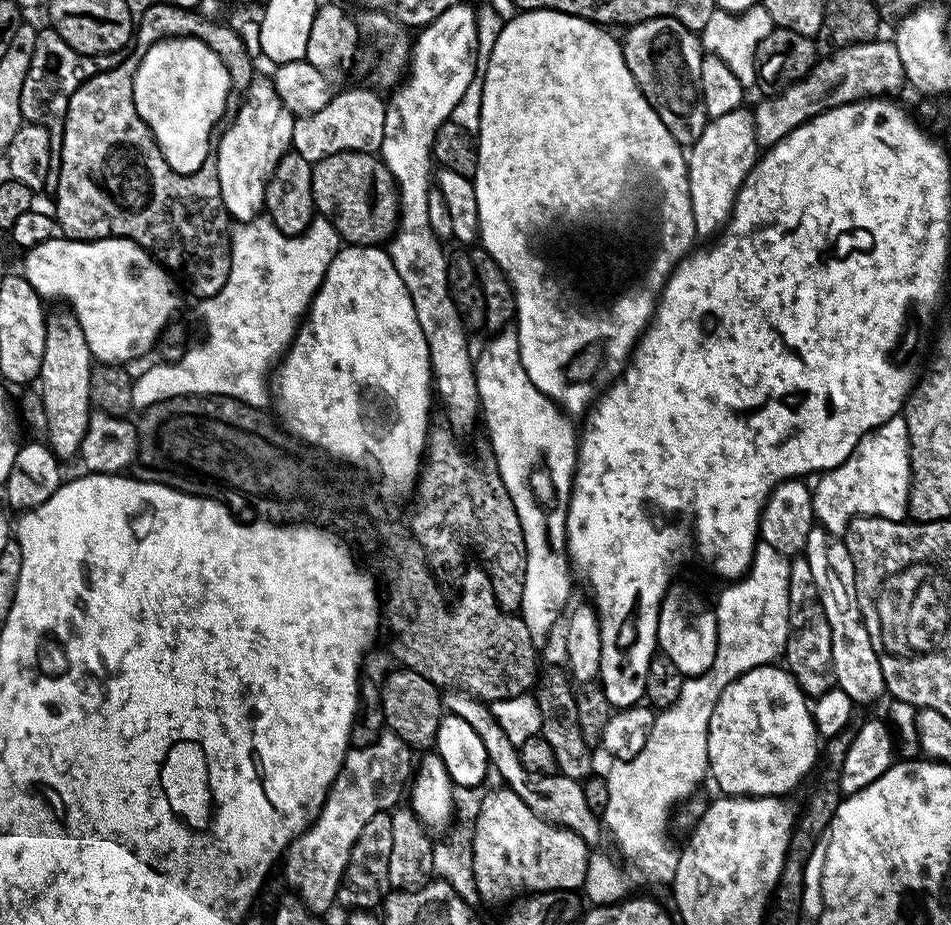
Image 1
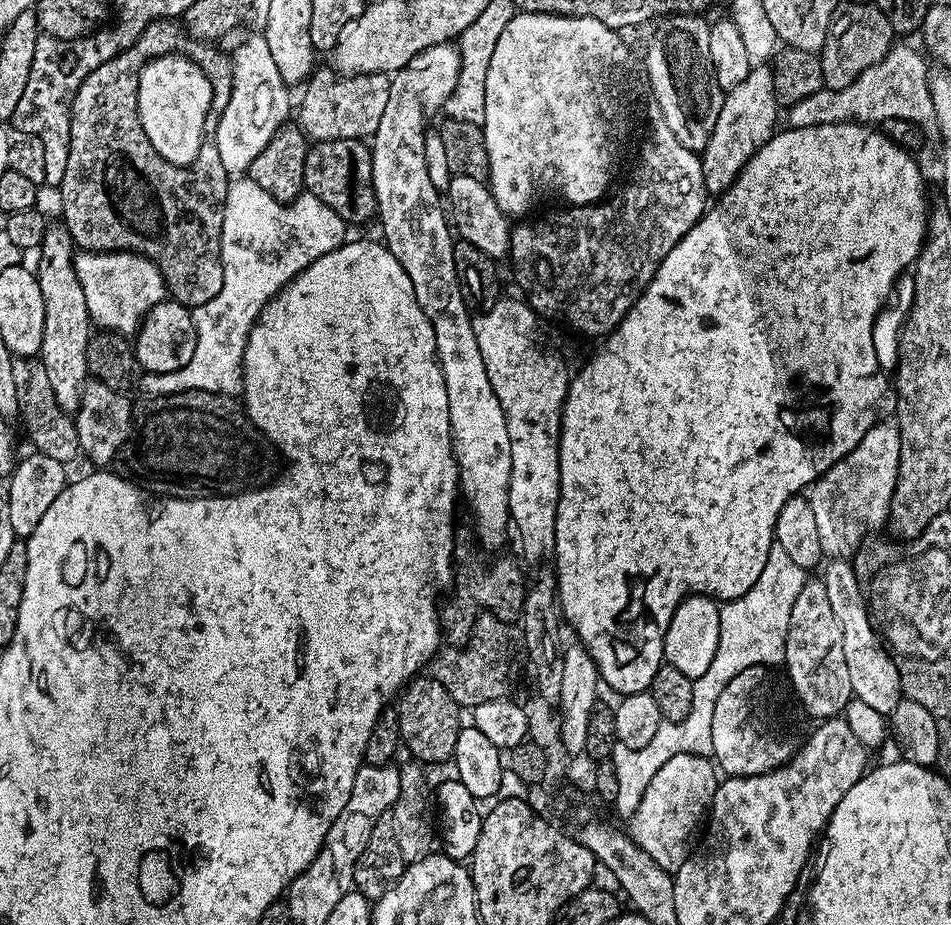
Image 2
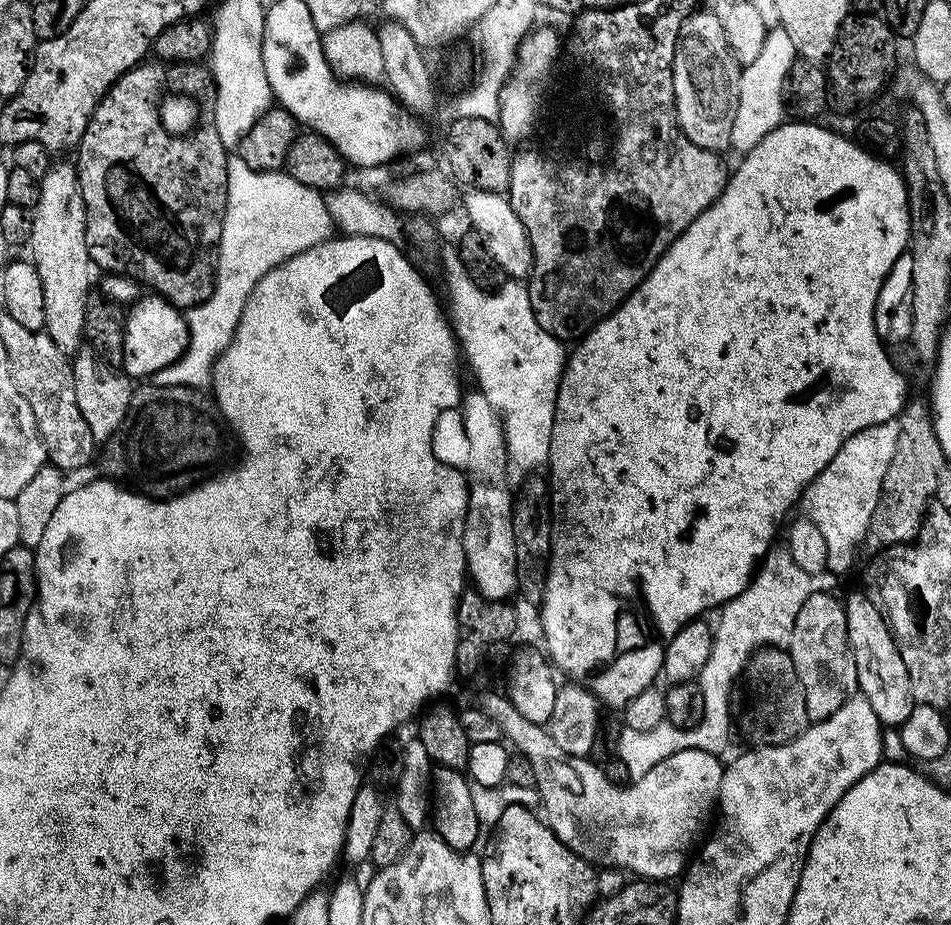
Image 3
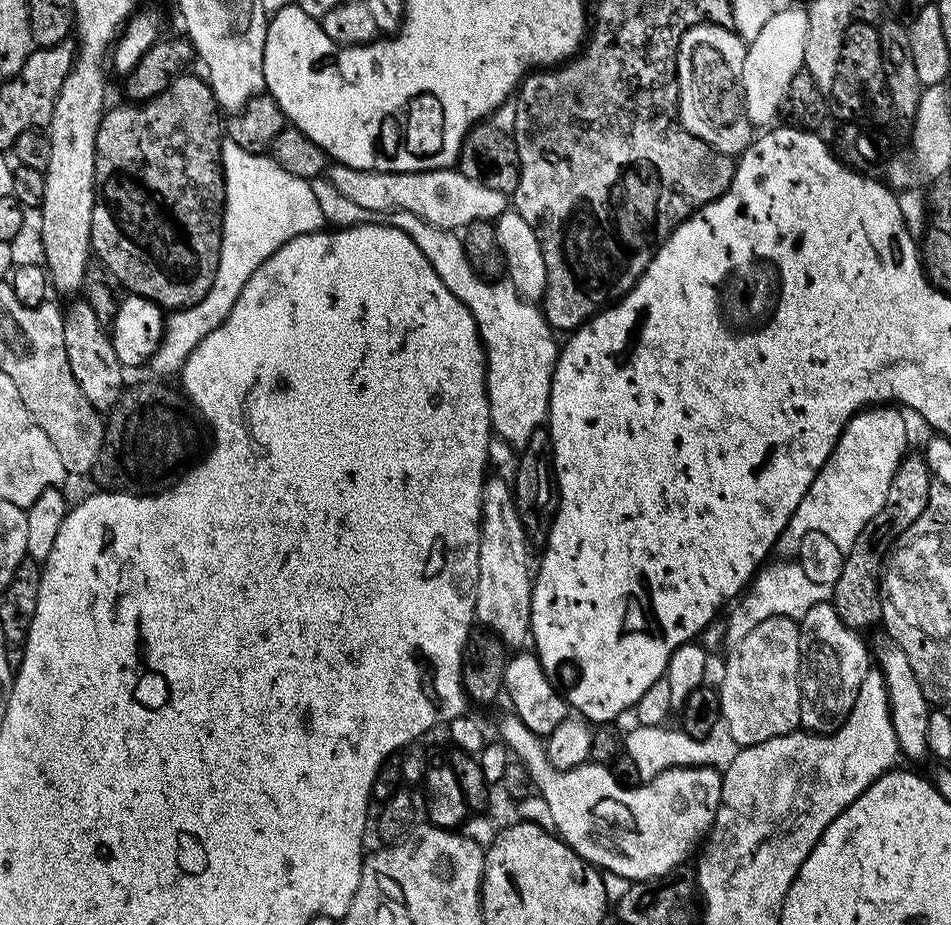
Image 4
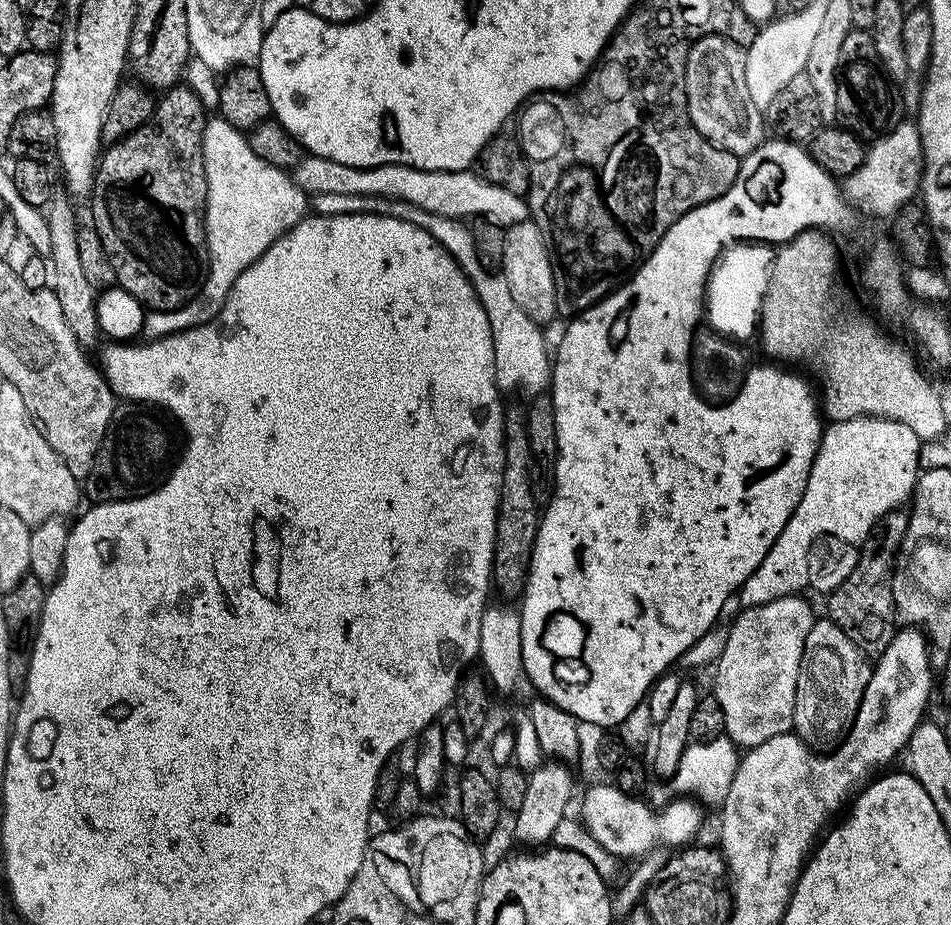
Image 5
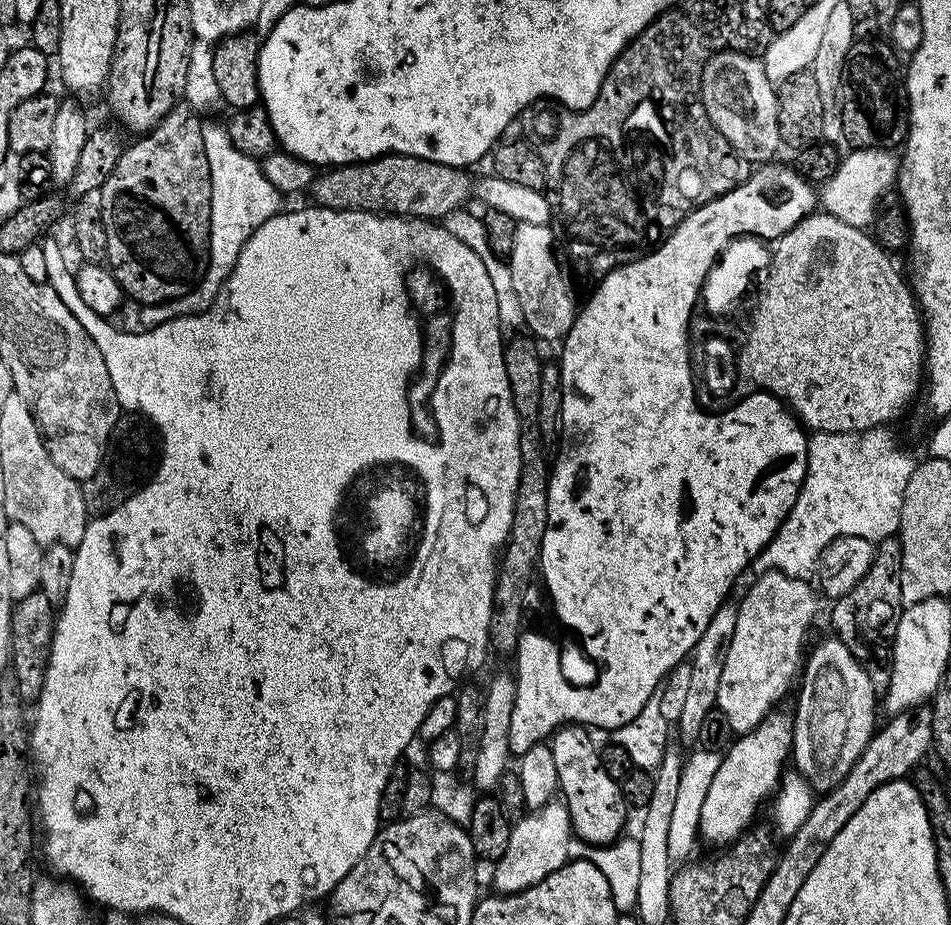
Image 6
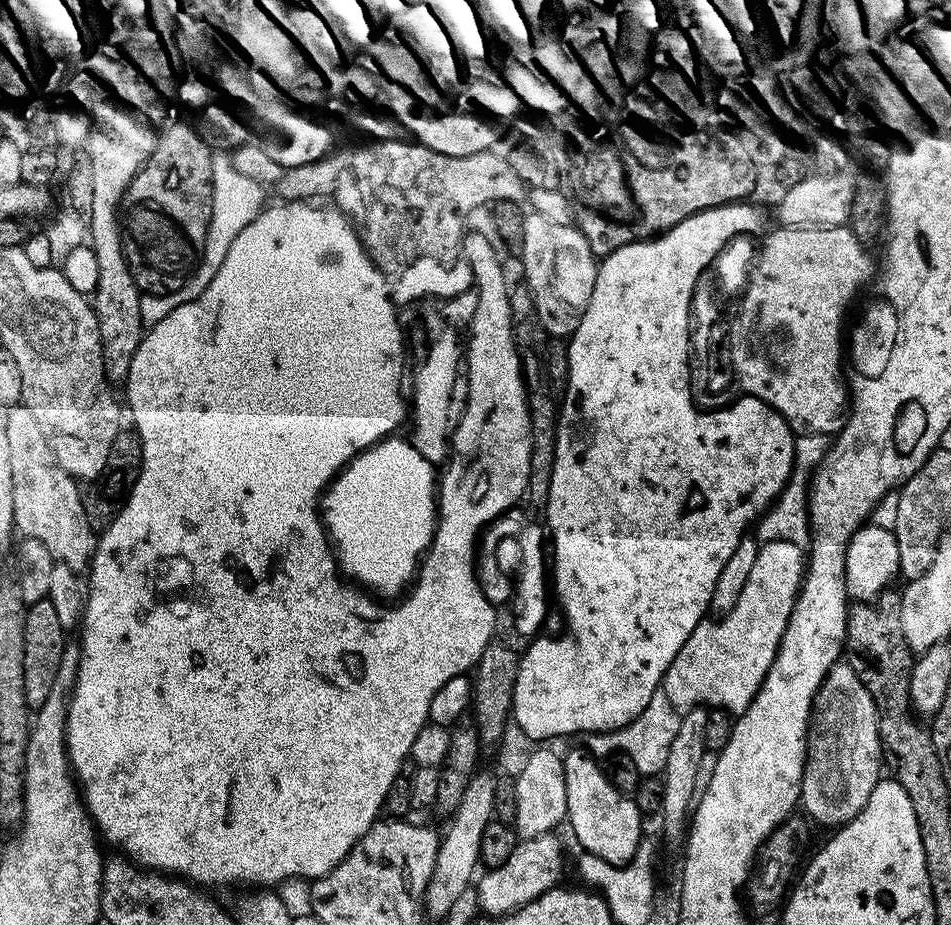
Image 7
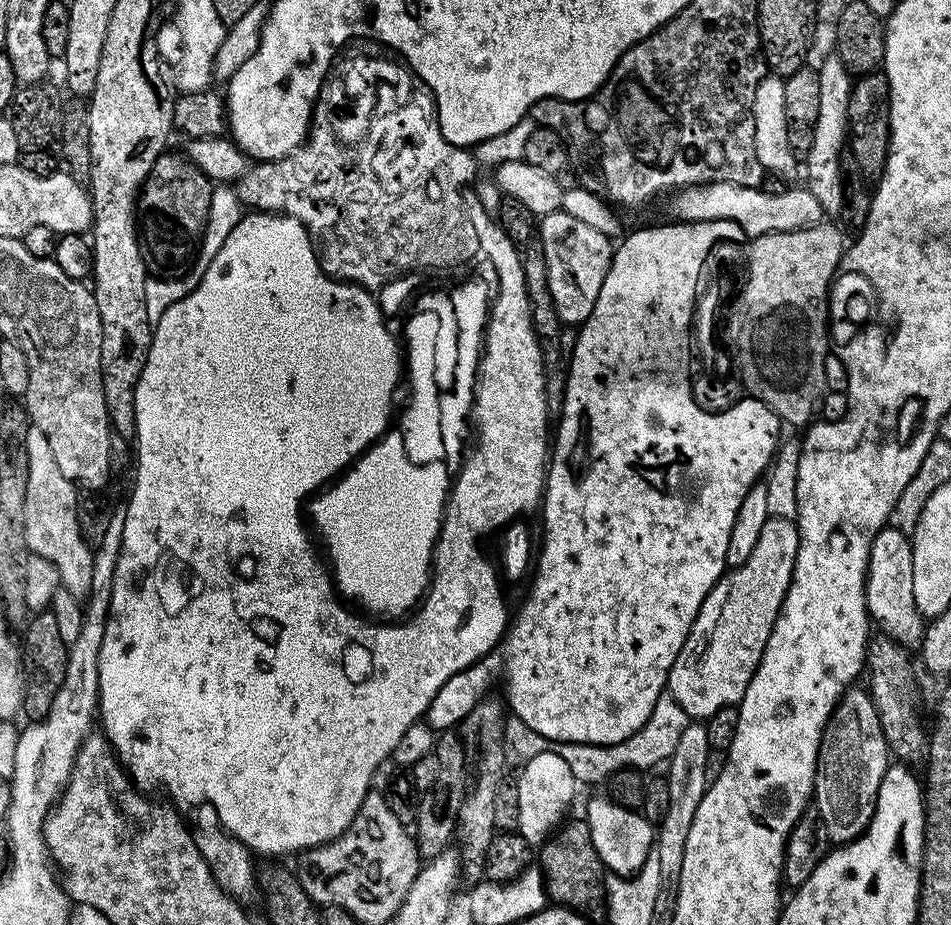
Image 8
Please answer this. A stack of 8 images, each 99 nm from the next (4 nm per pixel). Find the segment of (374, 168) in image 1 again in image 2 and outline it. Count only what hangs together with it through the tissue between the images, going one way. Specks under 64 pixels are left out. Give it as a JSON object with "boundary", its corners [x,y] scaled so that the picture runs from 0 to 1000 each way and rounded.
{"boundary":[[[339,151],[329,155],[322,166],[322,175],[320,179],[320,202],[323,211],[332,211],[343,221],[343,223],[347,223],[348,227],[353,228],[366,244],[372,244],[372,242],[383,242],[387,237],[392,237],[392,235],[395,234],[395,211],[393,210],[393,201],[391,200],[390,159],[388,159],[383,151]]]}

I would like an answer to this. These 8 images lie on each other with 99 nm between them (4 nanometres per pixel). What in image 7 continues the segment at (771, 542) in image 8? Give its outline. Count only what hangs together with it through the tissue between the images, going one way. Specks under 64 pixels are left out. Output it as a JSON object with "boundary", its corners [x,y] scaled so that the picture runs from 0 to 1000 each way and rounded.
{"boundary":[[[805,584],[799,588],[797,603],[793,603],[789,625],[784,625],[784,634],[780,634],[776,651],[772,651],[770,658],[760,663],[756,669],[737,670],[736,676],[728,682],[726,690],[721,690],[717,703],[713,703],[709,716],[705,716],[700,724],[696,743],[711,771],[718,772],[727,765],[737,763],[748,763],[766,772],[777,772],[787,766],[814,716],[816,704],[822,694],[822,685],[826,685],[826,677],[837,654],[846,617],[848,597],[842,589],[825,584]]]}

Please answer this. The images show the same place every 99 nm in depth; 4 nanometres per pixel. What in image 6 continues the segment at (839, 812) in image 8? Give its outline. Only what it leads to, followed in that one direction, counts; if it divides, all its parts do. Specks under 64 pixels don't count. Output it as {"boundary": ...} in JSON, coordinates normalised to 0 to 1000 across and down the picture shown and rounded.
{"boundary":[[[872,690],[849,706],[836,752],[831,822],[855,857],[865,858],[894,837],[898,824],[917,801],[917,792],[923,787],[923,746],[886,694]]]}

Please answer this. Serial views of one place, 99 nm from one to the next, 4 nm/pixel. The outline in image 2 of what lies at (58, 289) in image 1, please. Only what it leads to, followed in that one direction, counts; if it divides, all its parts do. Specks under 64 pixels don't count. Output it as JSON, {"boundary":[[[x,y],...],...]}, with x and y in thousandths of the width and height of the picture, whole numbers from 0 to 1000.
{"boundary":[[[89,272],[79,278],[80,299],[90,318],[98,351],[115,355],[118,361],[142,360],[151,343],[175,320],[175,308],[164,285],[142,272]]]}

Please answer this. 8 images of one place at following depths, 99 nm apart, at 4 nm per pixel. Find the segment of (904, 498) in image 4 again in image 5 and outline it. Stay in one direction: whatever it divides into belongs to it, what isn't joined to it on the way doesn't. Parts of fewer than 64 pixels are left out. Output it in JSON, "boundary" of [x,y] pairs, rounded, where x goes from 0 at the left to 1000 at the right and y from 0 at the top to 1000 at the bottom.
{"boundary":[[[941,551],[933,554],[921,565],[913,583],[903,589],[904,602],[897,619],[883,634],[870,641],[870,669],[876,670],[889,685],[904,697],[910,709],[924,711],[936,698],[944,682],[942,652],[938,641],[938,625],[946,589],[953,582],[955,554]]]}

